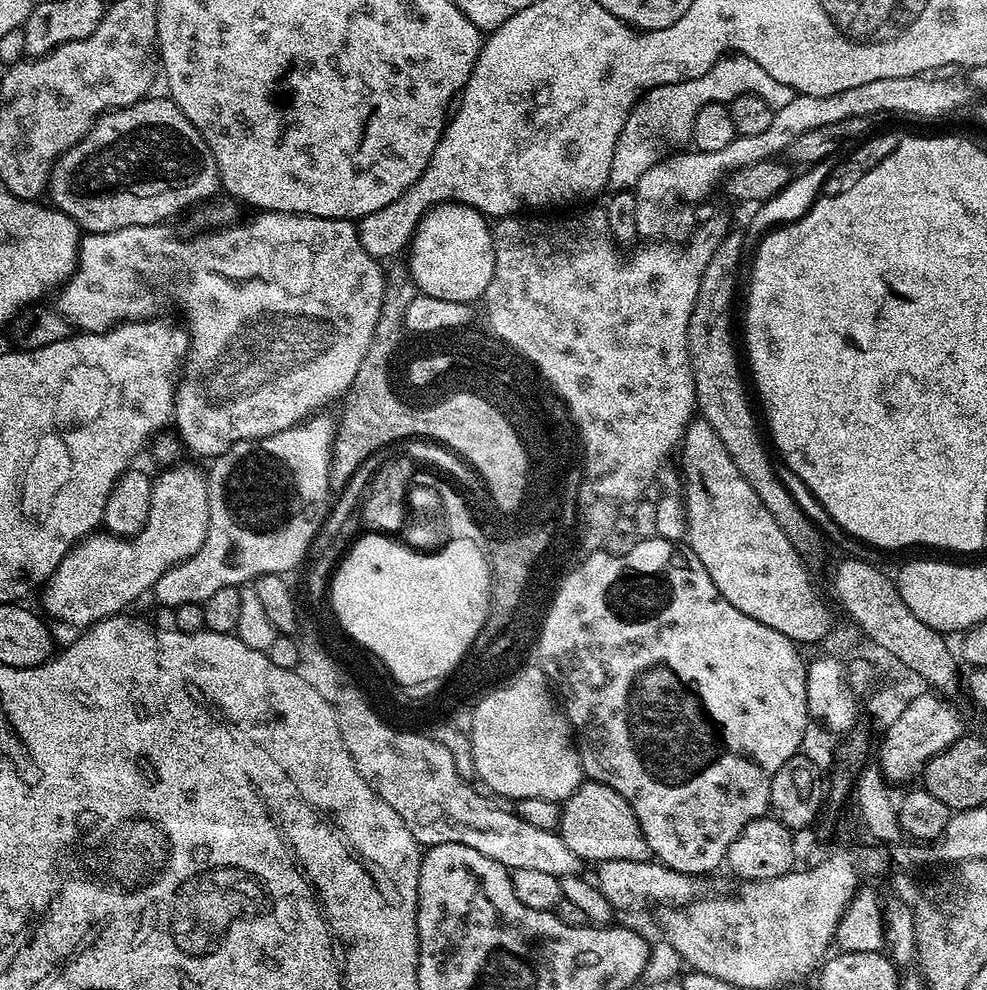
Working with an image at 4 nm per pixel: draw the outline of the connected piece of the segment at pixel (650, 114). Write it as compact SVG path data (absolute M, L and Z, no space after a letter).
M725 54L720 57L702 78L690 78L677 84L663 84L650 88L636 102L631 114L626 118L626 126L622 126L622 134L618 134L618 142L614 146L614 159L610 161L609 185L635 186L638 178L650 170L661 157L660 143L668 139L672 144L691 141L694 114L707 104L728 104L734 98L754 94L772 107L773 110L787 106L798 95L786 82L778 82L778 78L770 78L758 62L739 54Z

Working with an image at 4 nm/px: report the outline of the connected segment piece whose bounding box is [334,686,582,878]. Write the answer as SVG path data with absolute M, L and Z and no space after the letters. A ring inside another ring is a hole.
M341 687L337 694L334 707L338 718L338 734L342 734L342 742L346 742L346 751L352 755L354 766L362 778L386 802L386 806L394 809L394 814L406 822L406 830L414 834L414 838L422 846L441 844L442 842L458 842L462 846L470 846L486 858L494 858L506 869L521 868L522 870L542 870L545 874L558 877L574 876L581 871L582 861L566 842L556 832L538 830L522 818L518 818L515 811L508 813L497 811L489 807L485 800L479 798L472 789L471 783L460 776L454 766L454 758L450 758L450 750L446 750L431 735L424 732L413 735L404 728L391 728L374 709L368 705L365 693L358 688Z

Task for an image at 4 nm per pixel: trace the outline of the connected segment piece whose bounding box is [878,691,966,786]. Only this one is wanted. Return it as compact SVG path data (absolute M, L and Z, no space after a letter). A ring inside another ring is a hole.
M927 691L914 698L906 710L884 729L884 742L880 746L878 765L889 785L904 784L921 775L922 769L932 757L946 750L965 735L964 720L947 704L945 697Z

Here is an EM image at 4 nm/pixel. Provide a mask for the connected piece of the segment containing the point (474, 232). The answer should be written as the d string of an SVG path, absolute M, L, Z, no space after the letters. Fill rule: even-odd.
M449 202L429 208L412 233L406 265L417 289L425 296L467 305L472 300L479 301L494 274L494 242L489 221L477 208L465 204Z

